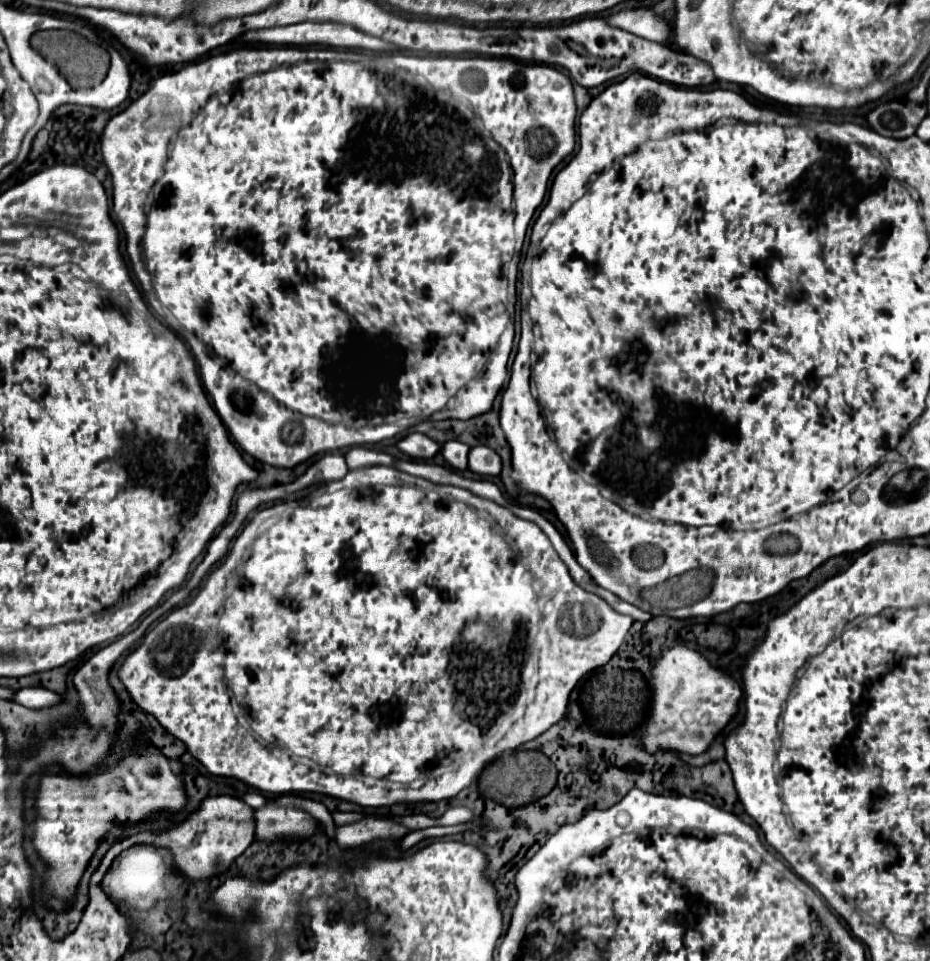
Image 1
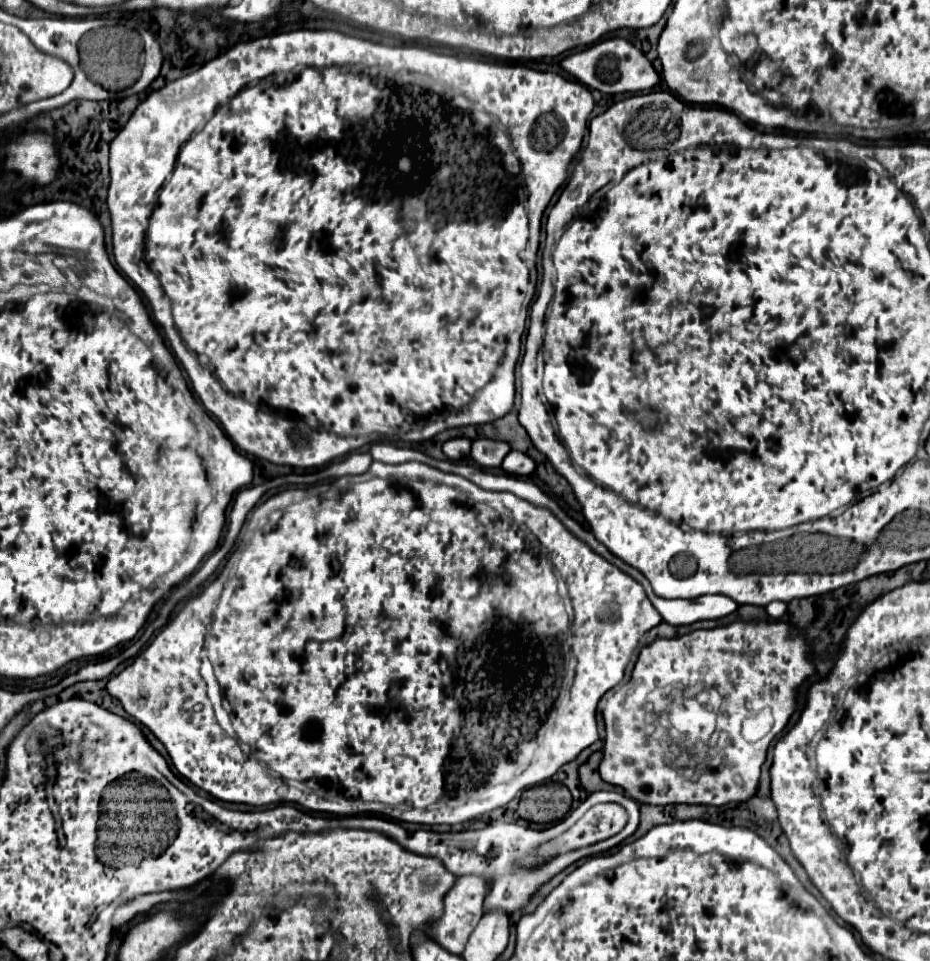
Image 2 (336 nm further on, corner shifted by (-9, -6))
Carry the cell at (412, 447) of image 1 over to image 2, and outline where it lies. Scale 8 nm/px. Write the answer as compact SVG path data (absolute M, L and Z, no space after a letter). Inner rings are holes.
M458 437L458 439L450 439L444 443L444 453L448 459L454 459L454 461L462 461L470 455L470 445L472 441L466 439L466 437Z

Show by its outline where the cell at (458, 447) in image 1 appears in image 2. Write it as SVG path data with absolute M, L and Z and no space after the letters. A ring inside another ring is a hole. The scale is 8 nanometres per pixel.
M476 439L472 443L472 459L480 467L500 467L504 457L508 455L510 445L506 441L494 441L494 439Z

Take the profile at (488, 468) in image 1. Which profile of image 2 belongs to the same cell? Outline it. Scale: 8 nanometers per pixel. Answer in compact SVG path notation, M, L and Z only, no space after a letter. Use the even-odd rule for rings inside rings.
M510 451L502 463L502 469L512 475L532 475L536 471L536 463L522 451Z

